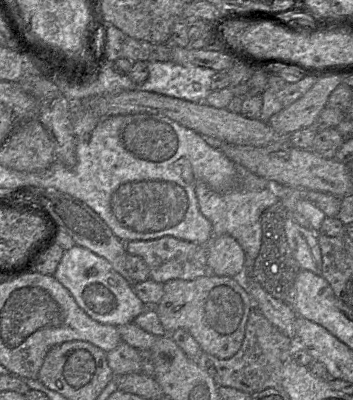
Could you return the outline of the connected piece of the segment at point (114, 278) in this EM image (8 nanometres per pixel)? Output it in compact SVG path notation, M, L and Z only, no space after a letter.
M79 245L65 250L53 276L71 293L78 306L100 323L120 326L133 322L146 310L132 285L105 258Z

